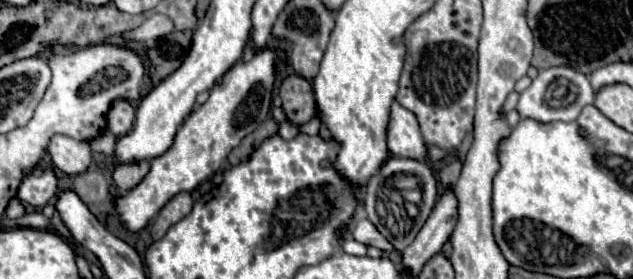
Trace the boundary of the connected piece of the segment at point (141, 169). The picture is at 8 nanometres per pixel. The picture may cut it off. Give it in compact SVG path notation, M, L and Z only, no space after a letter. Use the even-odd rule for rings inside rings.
M140 162L140 164L130 164L130 166L118 166L114 170L114 182L118 186L118 190L122 194L130 192L132 188L136 188L136 184L140 184L140 180L144 180L144 176L150 172L150 164L148 162Z

